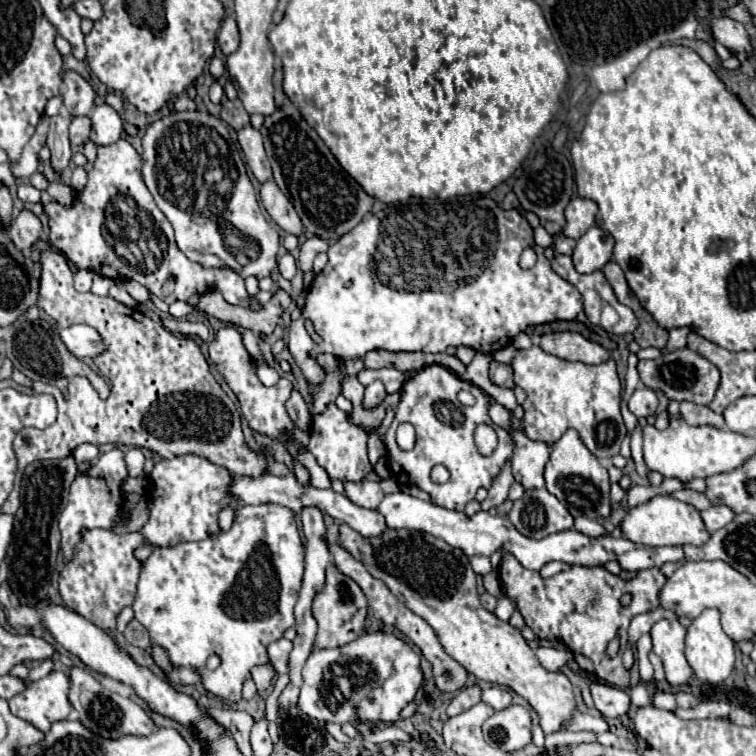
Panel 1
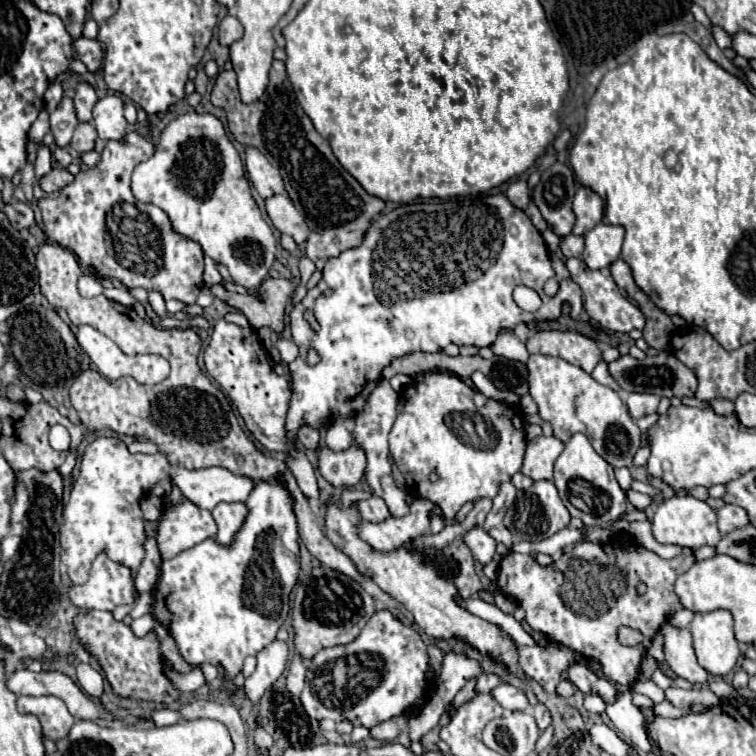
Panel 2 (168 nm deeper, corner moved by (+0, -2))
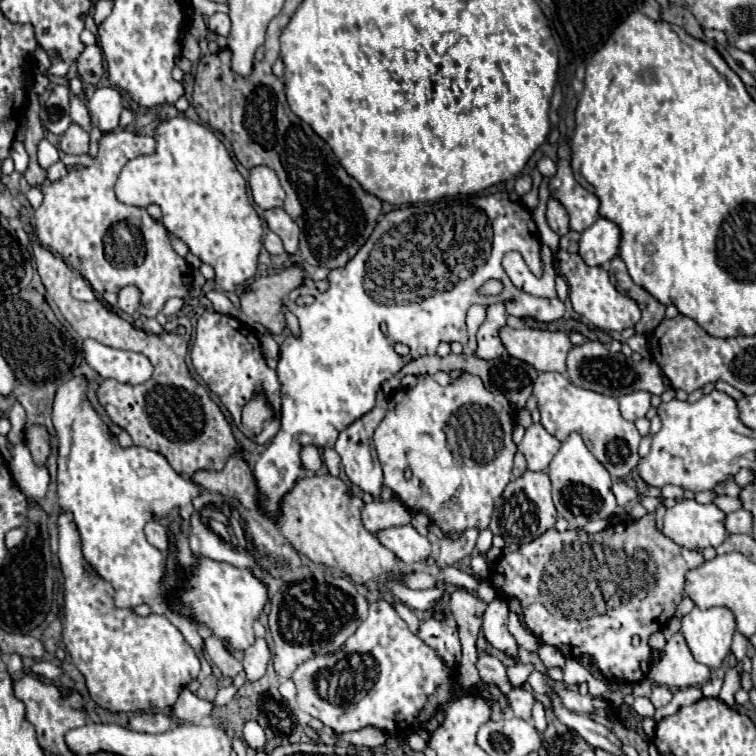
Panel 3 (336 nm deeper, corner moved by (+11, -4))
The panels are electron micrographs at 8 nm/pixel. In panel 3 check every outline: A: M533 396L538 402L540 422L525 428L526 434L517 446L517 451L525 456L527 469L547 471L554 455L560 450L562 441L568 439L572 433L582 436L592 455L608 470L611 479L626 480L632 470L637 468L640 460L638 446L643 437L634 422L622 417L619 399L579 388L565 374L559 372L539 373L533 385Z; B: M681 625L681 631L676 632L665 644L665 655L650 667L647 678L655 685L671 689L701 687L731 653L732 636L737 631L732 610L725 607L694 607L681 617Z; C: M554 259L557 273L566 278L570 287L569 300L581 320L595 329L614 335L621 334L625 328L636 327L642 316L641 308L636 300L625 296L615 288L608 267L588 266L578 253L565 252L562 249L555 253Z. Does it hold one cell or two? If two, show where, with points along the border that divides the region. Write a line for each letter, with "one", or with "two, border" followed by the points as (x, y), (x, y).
A: two, border (540, 422), (549, 433), (552, 433), (561, 441)
B: two, border (681, 631), (693, 657), (713, 670)
C: one

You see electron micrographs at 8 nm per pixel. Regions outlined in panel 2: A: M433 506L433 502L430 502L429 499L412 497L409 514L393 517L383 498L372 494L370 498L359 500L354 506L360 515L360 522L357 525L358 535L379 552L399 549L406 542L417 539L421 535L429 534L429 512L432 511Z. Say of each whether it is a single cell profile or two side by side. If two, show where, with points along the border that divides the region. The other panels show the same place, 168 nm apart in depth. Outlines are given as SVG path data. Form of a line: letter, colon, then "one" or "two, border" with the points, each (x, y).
A: two, border (391, 516), (374, 522), (360, 519)

